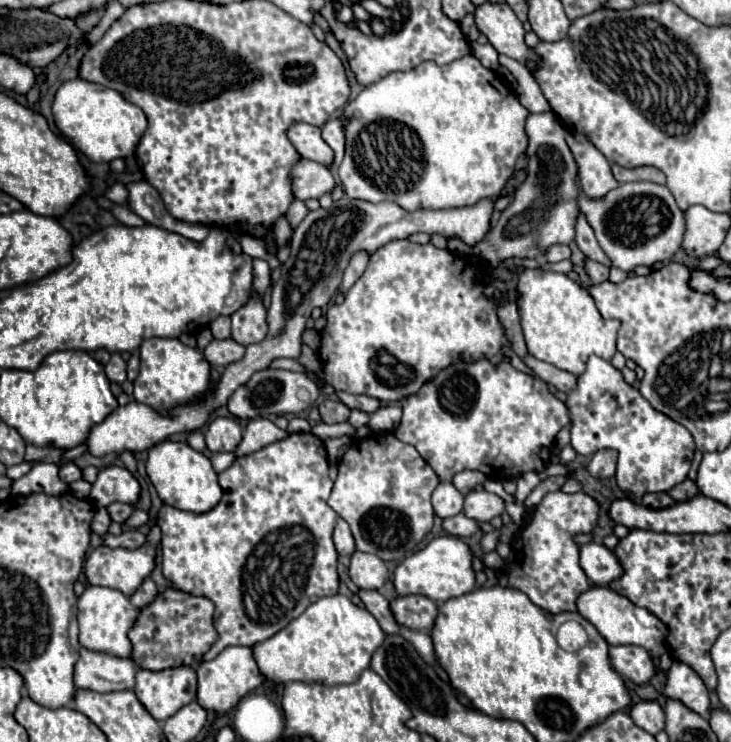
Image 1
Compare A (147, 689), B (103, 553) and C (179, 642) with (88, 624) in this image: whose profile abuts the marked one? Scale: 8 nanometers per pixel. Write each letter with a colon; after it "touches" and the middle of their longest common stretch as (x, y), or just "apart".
A: apart
B: touches (110, 588)
C: touches (128, 635)

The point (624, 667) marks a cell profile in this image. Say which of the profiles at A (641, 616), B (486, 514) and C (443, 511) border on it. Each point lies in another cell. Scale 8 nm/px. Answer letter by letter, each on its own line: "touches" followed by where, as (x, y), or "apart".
A: touches (634, 644)
B: apart
C: apart

